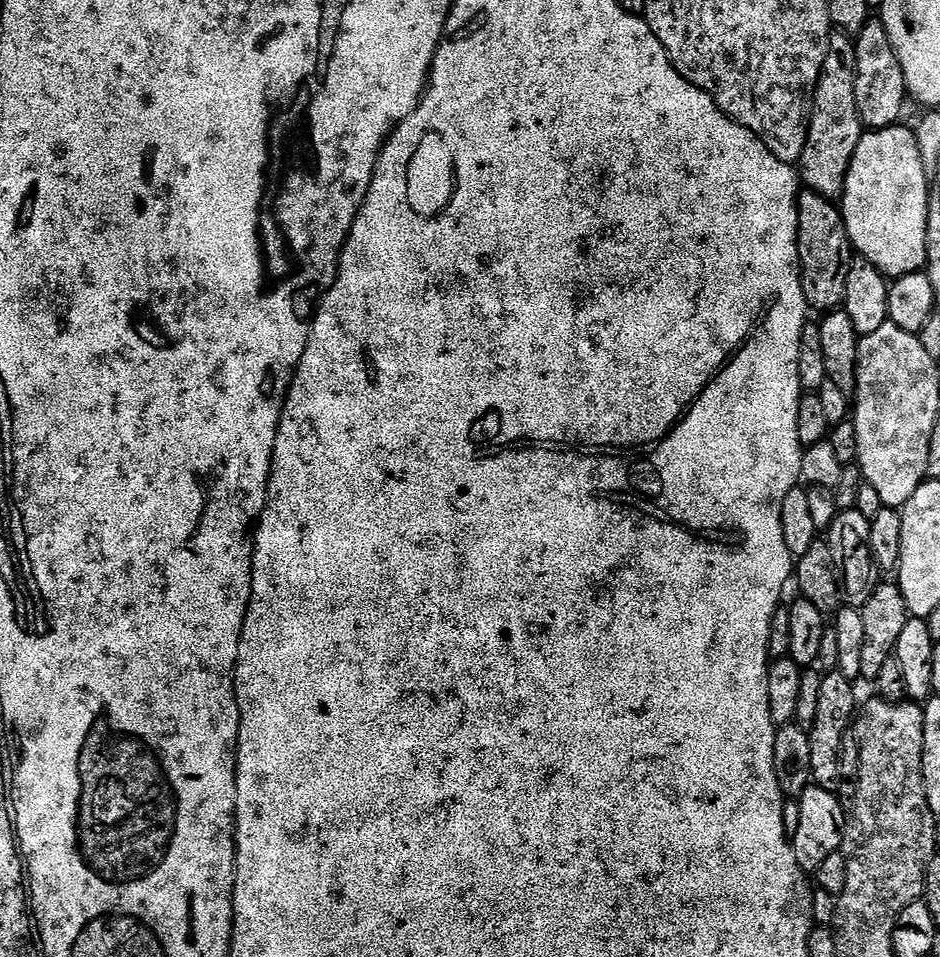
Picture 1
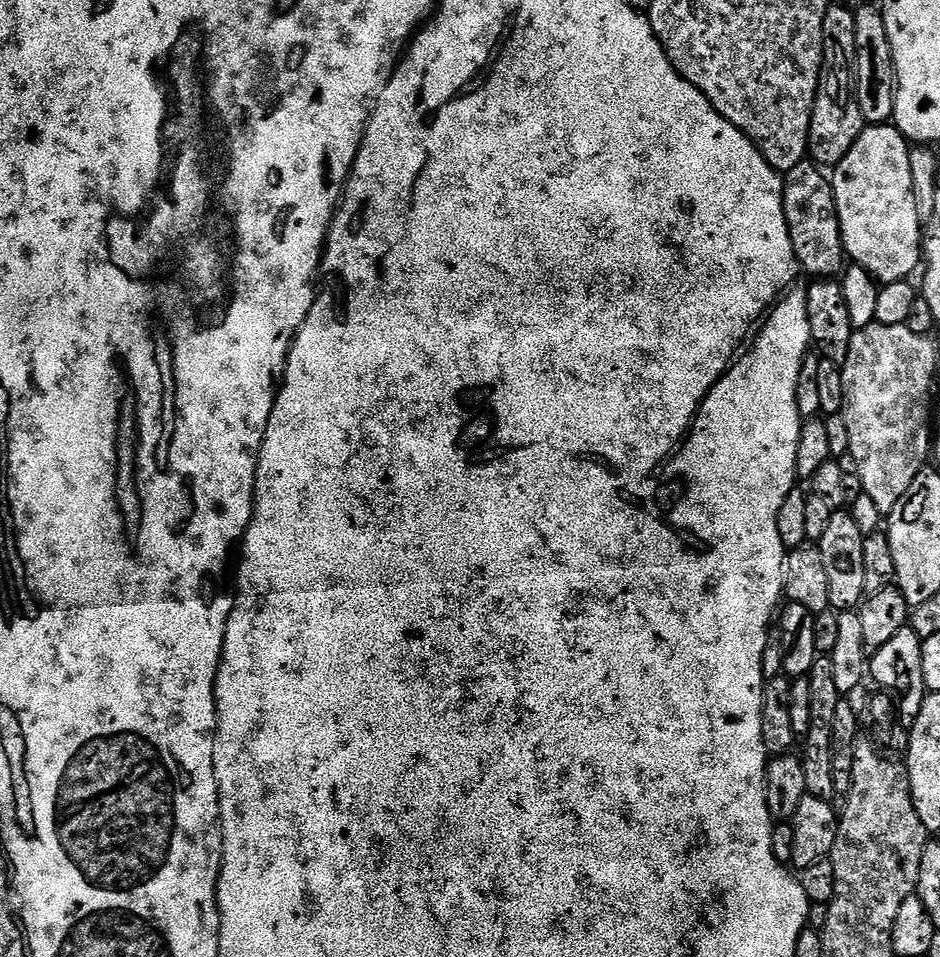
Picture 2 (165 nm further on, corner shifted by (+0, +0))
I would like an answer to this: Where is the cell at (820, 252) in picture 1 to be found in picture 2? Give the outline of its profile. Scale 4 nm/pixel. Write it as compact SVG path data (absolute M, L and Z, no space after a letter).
M805 158L784 176L784 213L796 262L808 278L836 278L846 267L846 255L832 181L819 164Z

